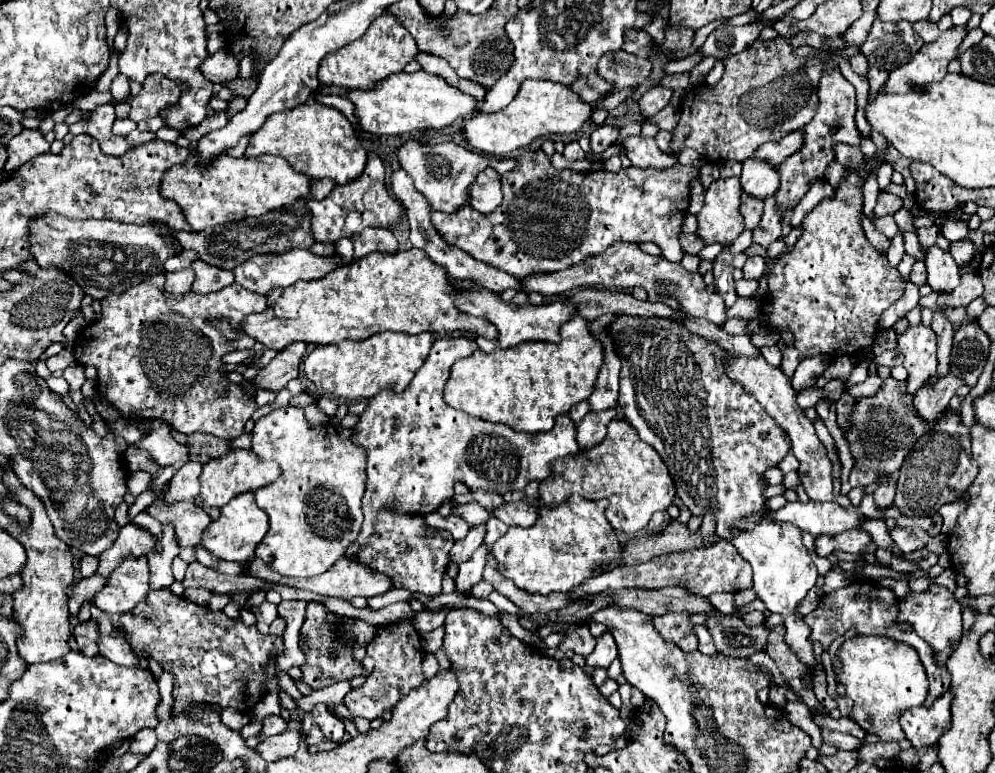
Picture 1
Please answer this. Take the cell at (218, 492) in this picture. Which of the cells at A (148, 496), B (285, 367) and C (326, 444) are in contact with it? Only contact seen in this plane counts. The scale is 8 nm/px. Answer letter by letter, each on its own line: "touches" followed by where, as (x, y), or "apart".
A: apart
B: apart
C: touches (274, 461)

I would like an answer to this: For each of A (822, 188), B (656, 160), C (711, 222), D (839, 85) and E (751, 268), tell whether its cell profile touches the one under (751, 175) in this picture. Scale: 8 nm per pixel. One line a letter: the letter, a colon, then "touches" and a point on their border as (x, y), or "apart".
A: apart
B: apart
C: touches (740, 184)
D: touches (779, 180)
E: apart

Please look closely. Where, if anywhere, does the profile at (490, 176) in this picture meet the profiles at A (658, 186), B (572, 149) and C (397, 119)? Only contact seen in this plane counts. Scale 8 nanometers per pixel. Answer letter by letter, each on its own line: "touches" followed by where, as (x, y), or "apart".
A: touches (497, 207)
B: apart
C: apart

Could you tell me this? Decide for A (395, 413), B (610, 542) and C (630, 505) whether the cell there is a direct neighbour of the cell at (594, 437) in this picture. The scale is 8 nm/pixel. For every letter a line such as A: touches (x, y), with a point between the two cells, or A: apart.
A: touches (576, 438)
B: apart
C: touches (604, 436)

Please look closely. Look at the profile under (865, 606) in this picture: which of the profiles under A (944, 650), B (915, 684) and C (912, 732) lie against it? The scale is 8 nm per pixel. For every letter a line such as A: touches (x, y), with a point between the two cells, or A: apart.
A: touches (917, 635)
B: touches (913, 648)
C: touches (934, 700)

